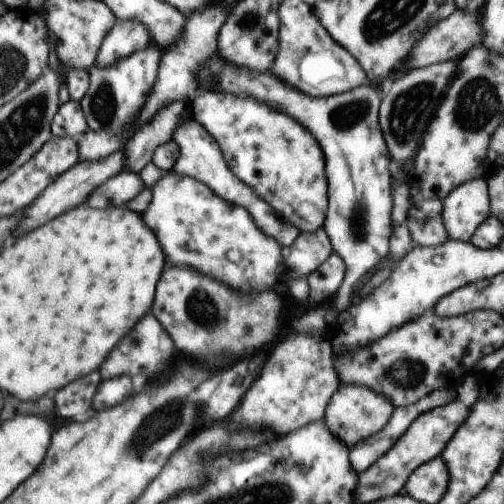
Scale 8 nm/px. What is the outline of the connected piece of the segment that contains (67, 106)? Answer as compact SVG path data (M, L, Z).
M72 99L63 103L52 122L54 137L76 137L88 129L89 124L81 107L81 101Z

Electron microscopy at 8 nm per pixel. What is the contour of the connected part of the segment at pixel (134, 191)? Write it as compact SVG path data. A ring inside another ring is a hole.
M122 171L120 175L101 184L90 196L88 204L94 204L94 208L108 208L112 200L112 206L122 206L142 192L146 186L144 179L143 173Z

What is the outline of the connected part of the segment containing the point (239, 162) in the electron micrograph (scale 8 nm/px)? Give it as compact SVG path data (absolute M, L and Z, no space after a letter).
M200 92L194 99L194 112L198 112L198 120L195 121L217 140L228 168L262 200L270 204L282 220L294 225L300 233L323 228L329 195L324 168L325 156L318 141L307 128L286 113L274 110L252 97Z

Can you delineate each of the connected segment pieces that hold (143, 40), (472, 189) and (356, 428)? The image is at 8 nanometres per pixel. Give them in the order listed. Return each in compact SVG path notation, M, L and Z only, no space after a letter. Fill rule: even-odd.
M117 19L114 28L103 41L96 66L102 69L112 67L121 59L126 59L135 52L144 51L150 43L152 43L152 38L145 25Z
M484 176L457 186L443 200L442 216L448 236L457 241L470 241L478 225L490 214L489 188Z
M341 384L329 400L323 421L331 434L350 448L382 430L388 424L393 410L393 404L385 396L363 386Z

